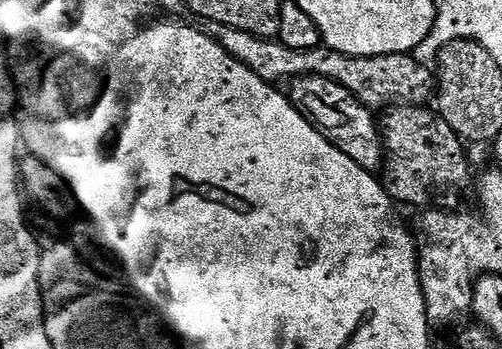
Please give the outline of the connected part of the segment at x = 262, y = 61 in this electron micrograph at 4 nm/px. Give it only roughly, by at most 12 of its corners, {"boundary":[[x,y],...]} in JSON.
{"boundary":[[209,23],[206,31],[263,80],[321,76],[371,110],[424,106],[434,72],[415,55],[294,50]]}

